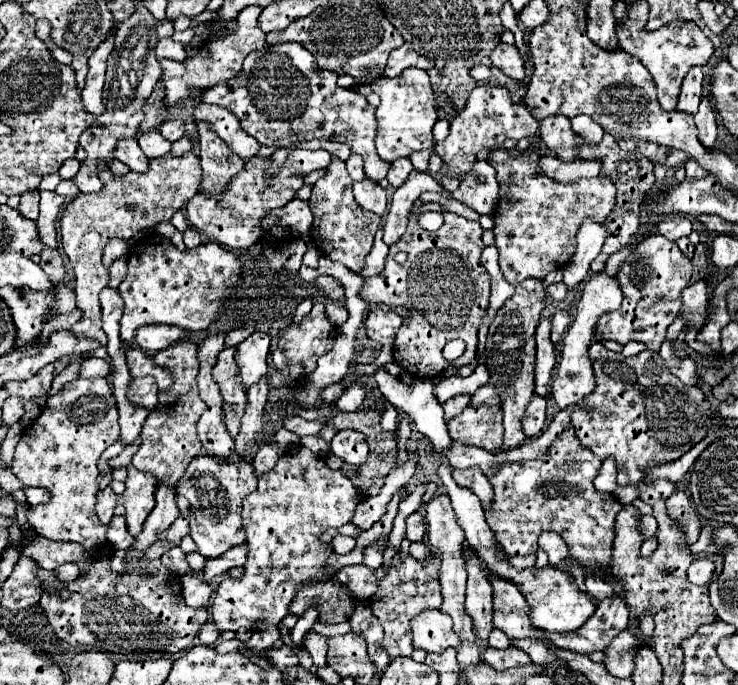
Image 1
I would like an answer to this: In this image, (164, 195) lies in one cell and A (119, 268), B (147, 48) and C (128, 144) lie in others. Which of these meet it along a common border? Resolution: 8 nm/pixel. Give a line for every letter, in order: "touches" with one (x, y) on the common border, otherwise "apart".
A: touches (109, 277)
B: touches (98, 177)
C: touches (143, 171)

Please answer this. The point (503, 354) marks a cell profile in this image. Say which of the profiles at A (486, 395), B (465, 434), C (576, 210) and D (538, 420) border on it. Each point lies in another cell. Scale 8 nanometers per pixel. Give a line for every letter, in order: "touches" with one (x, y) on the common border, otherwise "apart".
A: touches (497, 391)
B: touches (502, 426)
C: touches (527, 278)
D: touches (522, 416)

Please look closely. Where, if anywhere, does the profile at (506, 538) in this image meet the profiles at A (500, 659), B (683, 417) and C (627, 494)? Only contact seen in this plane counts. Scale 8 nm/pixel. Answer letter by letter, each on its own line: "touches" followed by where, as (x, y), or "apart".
A: apart
B: touches (582, 443)
C: touches (618, 499)

